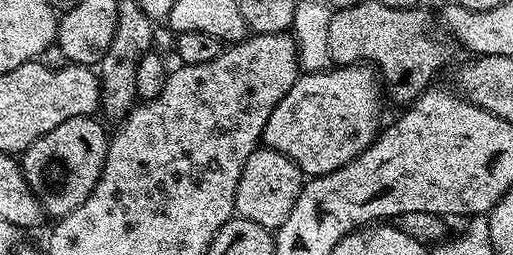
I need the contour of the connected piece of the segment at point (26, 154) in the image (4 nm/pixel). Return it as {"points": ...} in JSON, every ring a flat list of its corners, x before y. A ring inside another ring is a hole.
{"points":[[75,116,71,120,63,120,59,128,51,128,51,132,39,136,39,140,35,140,35,144,31,144,20,155,23,176,39,200,42,211,48,217,50,214,50,219,56,220,79,208,79,204,91,196,103,172,110,135,107,130,105,134,97,120,93,116]]}

